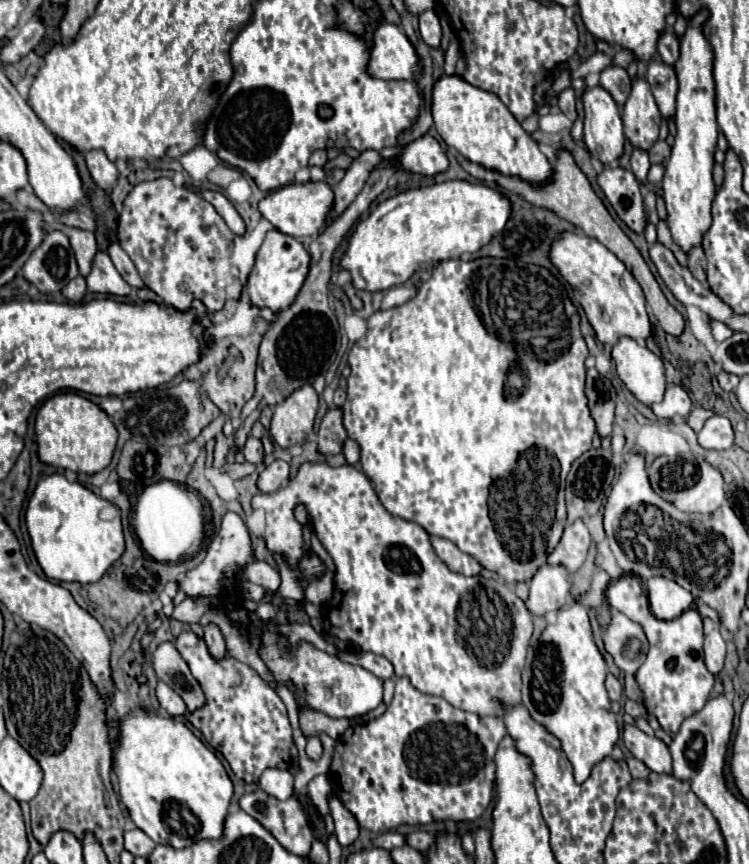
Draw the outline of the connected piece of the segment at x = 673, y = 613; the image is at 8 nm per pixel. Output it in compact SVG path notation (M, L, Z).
M662 576L650 578L646 582L646 590L648 590L650 608L656 614L656 618L672 620L680 616L684 610L688 610L694 602L688 590L678 586L674 580L668 580Z

